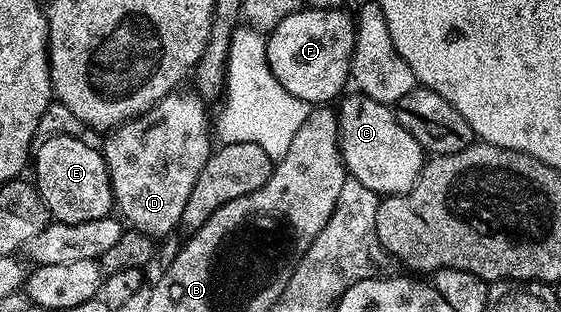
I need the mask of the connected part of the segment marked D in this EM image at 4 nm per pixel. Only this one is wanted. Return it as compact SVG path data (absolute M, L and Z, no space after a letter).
M182 90L169 91L159 103L144 113L113 128L103 138L107 139L100 143L106 167L110 170L117 214L133 230L144 233L155 241L161 241L165 235L179 230L178 222L184 213L184 205L188 205L188 193L192 193L192 185L196 185L196 177L200 177L200 169L204 169L212 150L212 119L211 116L210 119L206 116L207 100L197 90Z

